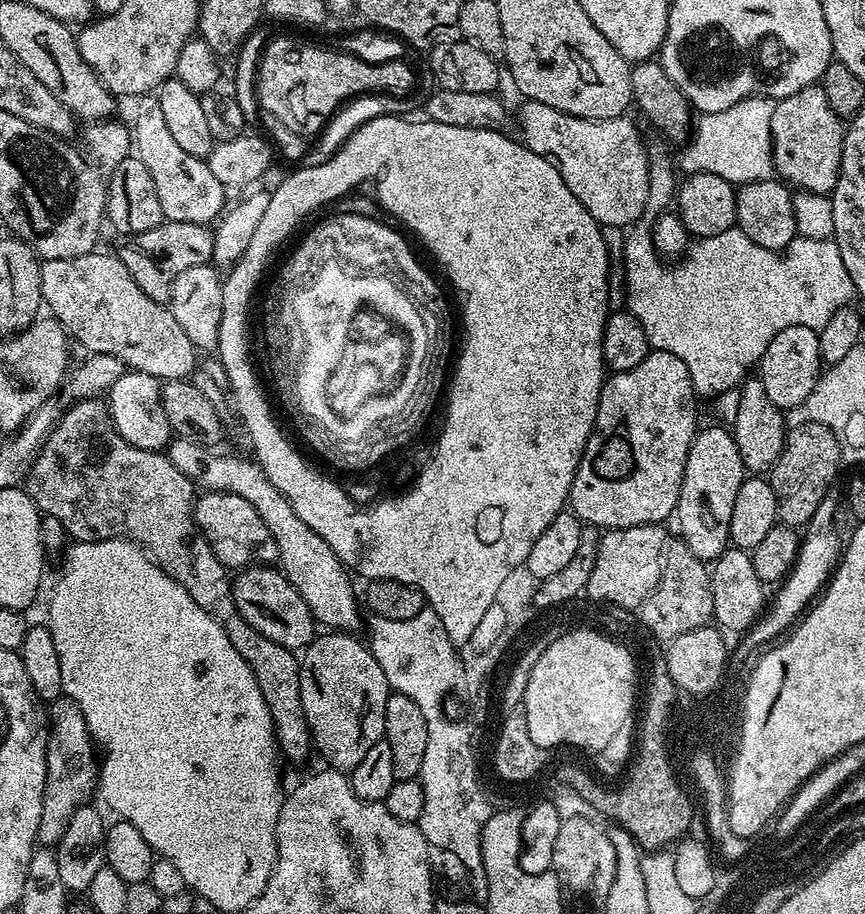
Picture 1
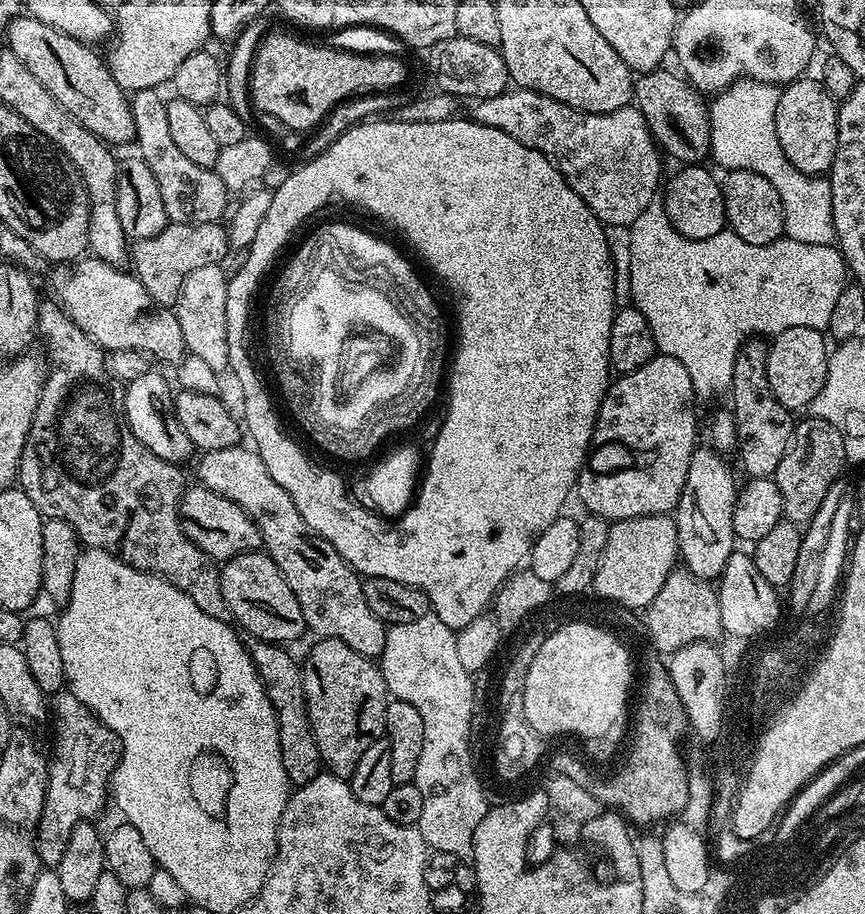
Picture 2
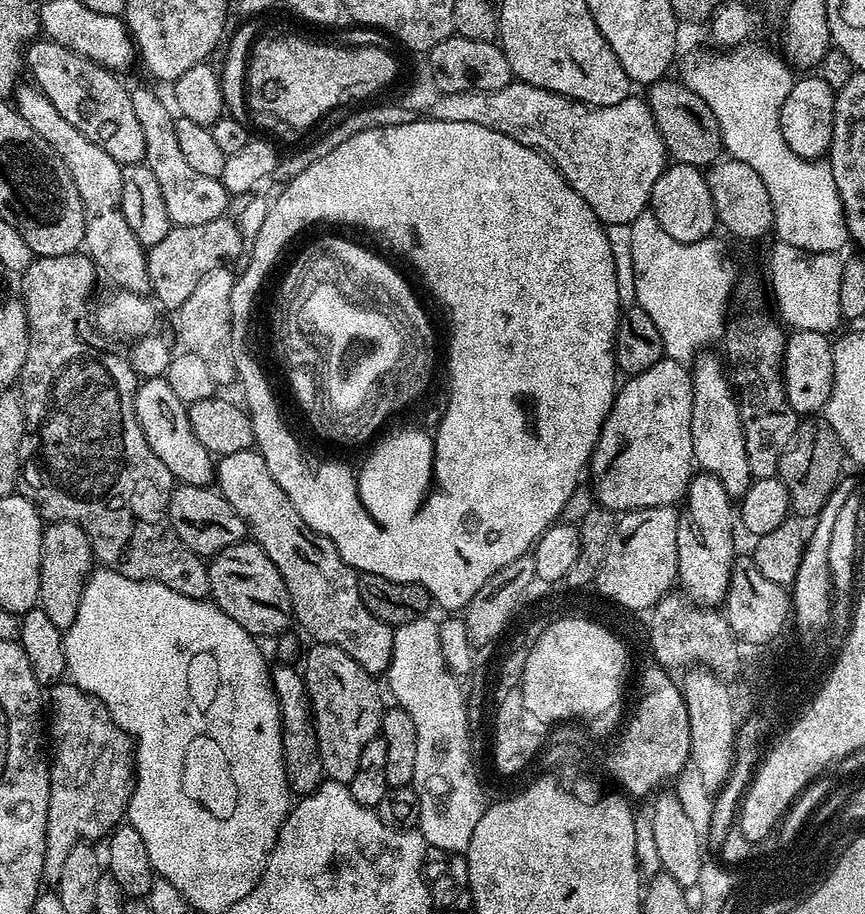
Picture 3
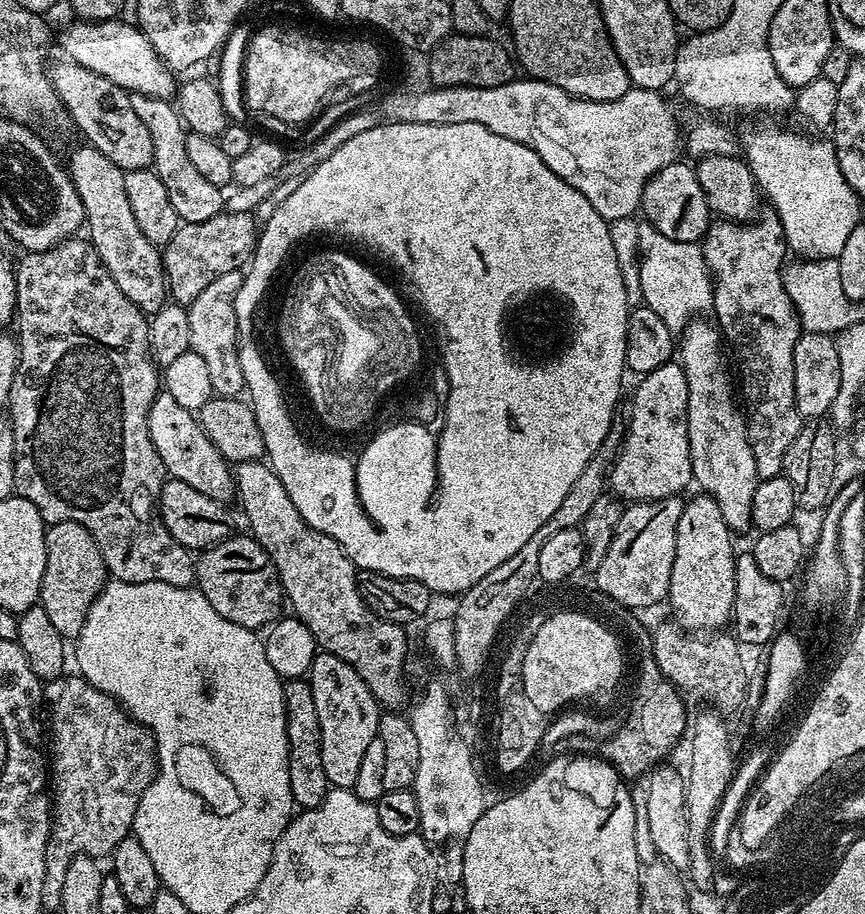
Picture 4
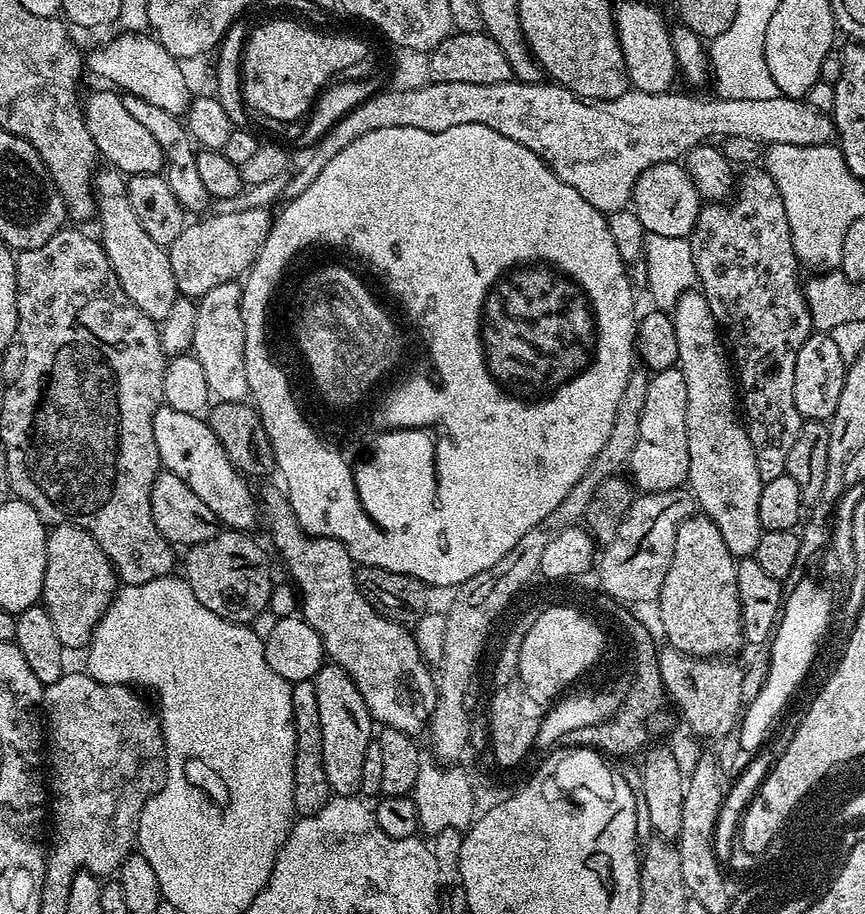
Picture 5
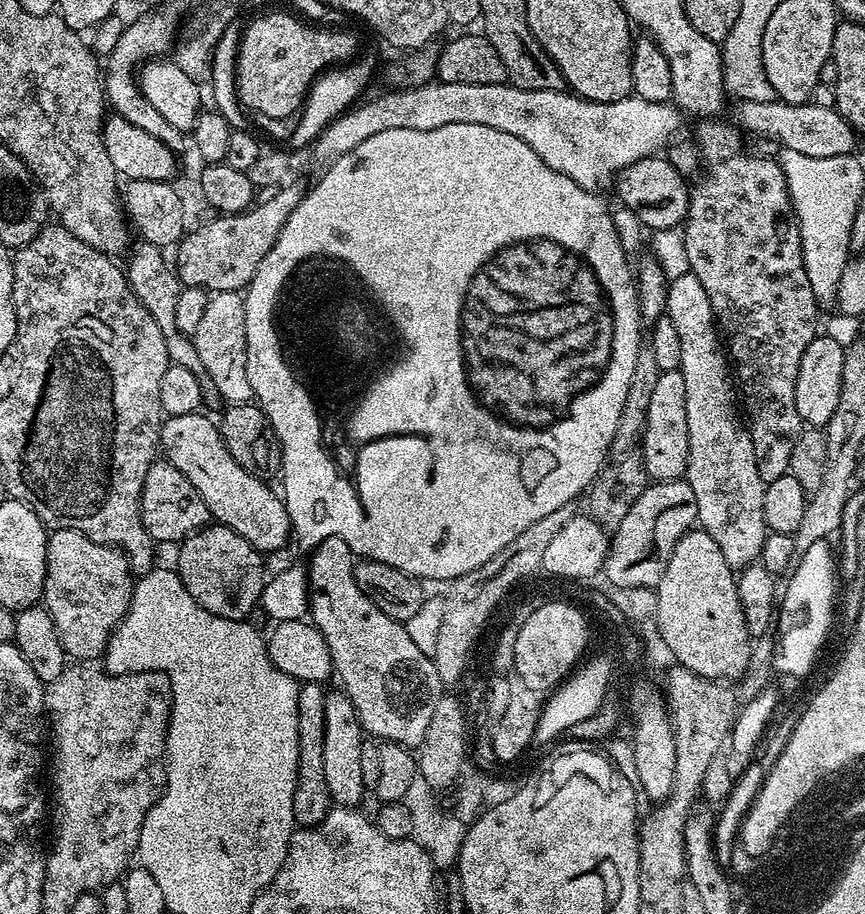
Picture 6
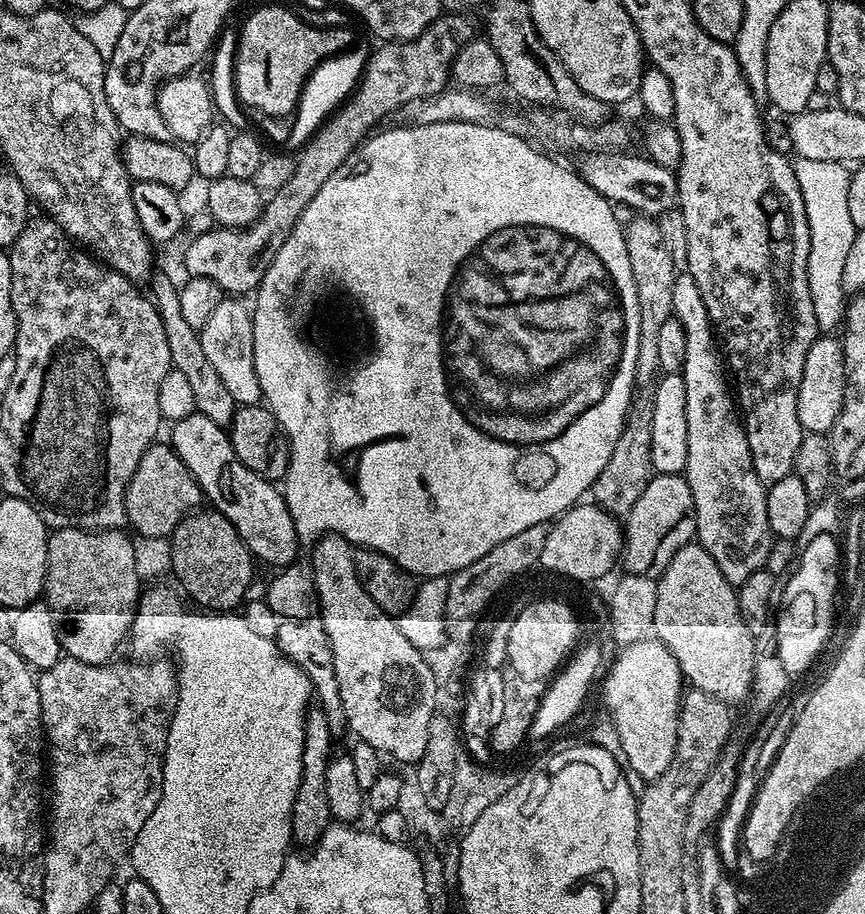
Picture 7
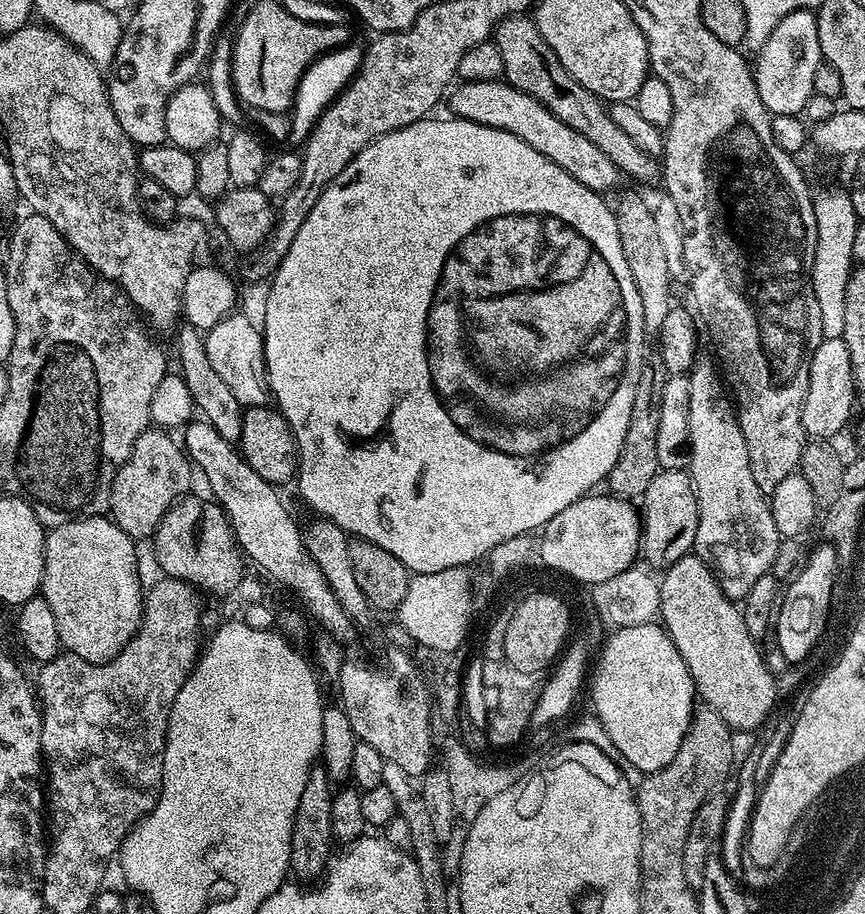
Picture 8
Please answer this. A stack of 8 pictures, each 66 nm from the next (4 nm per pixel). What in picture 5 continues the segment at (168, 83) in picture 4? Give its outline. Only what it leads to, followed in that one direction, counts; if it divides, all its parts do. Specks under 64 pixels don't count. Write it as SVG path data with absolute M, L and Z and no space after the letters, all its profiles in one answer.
M124 32L114 37L105 48L87 53L86 68L96 76L105 76L112 83L109 85L115 86L121 93L146 98L150 106L159 106L161 110L166 110L166 114L183 117L194 95L184 77L185 65L171 56L166 46L158 43L151 34L143 36L140 32Z

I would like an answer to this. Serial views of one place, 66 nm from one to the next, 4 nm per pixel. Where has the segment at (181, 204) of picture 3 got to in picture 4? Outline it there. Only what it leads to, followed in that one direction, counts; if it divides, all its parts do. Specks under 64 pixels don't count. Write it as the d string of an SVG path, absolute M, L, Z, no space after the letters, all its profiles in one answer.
M130 95L130 106L138 119L150 130L150 142L154 142L154 158L152 168L162 178L162 186L166 186L166 195L170 198L178 218L185 224L207 222L219 212L225 211L224 192L214 182L202 178L202 174L190 162L190 154L186 154L186 138L189 133L184 127L180 113L169 101L150 98L149 96Z

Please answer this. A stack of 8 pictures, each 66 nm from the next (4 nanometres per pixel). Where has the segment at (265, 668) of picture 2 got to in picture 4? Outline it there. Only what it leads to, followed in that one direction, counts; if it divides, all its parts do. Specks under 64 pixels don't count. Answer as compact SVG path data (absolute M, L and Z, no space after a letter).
M285 679L284 701L292 802L300 810L313 808L322 802L322 798L326 798L330 785L326 778L326 769L322 767L322 726L318 726L318 709L314 706L314 694L307 679Z

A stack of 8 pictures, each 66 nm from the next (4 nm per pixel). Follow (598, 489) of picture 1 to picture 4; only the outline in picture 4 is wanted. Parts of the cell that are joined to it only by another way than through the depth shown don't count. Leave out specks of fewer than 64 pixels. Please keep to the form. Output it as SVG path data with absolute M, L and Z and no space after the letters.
M669 362L658 366L658 370L643 373L639 380L640 385L632 396L632 413L626 416L624 441L620 444L620 452L616 455L616 460L608 473L607 487L624 502L661 500L680 496L683 488L693 483L686 374L680 369L679 363Z

